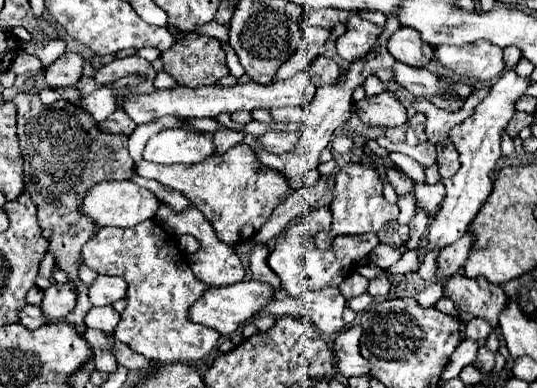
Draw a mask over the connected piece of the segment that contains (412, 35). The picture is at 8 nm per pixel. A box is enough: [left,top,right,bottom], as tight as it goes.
[387,28,433,68]

